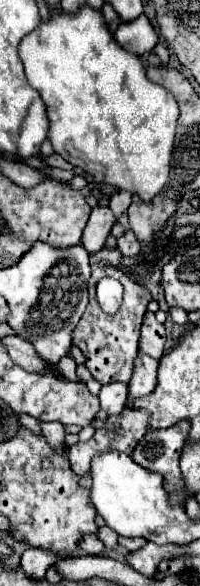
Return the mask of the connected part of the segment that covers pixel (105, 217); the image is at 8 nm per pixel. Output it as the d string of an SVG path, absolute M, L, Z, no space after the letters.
M97 205L91 211L91 217L89 217L87 227L83 231L83 237L81 237L81 245L89 251L89 255L93 255L93 253L103 249L113 225L115 225L115 217L113 217L109 207Z

